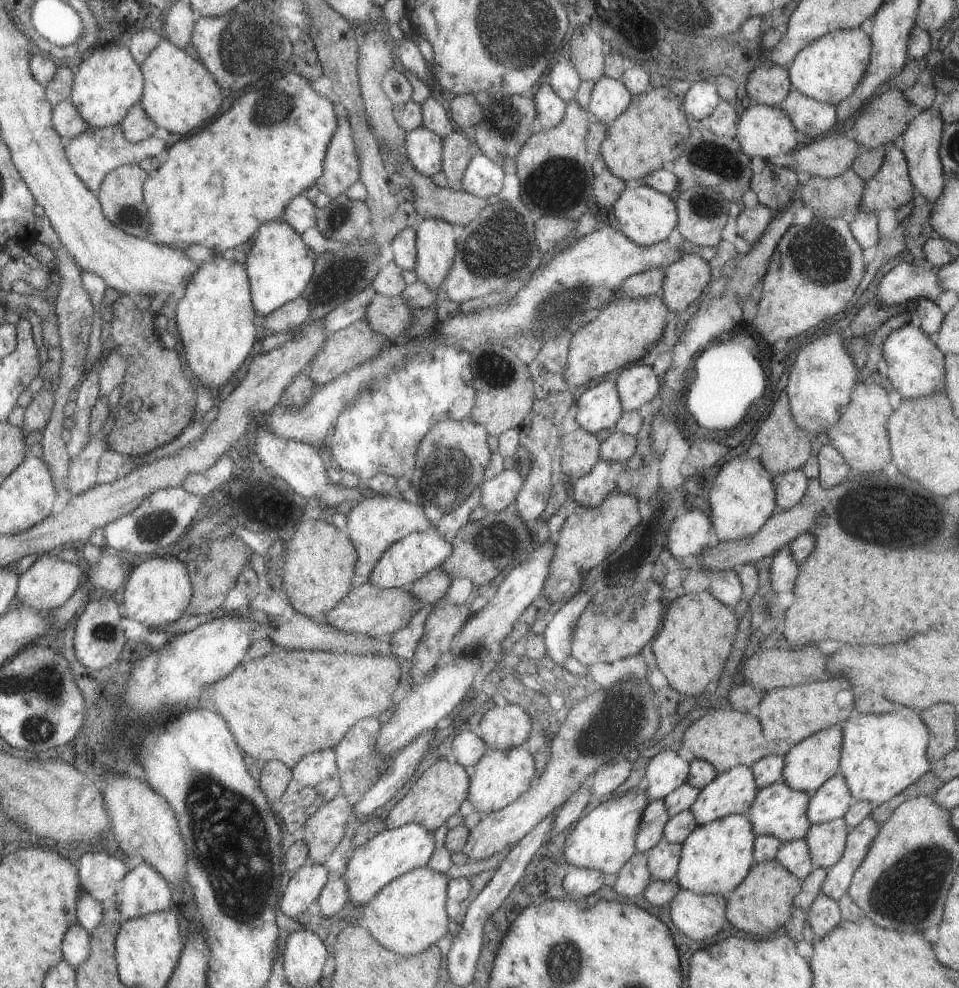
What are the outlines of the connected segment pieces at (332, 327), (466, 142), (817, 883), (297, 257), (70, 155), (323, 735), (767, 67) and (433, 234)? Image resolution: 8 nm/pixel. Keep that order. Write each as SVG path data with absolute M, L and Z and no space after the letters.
M372 287L358 291L356 296L350 297L350 300L346 300L338 308L331 310L326 316L319 319L327 336L346 328L357 320L364 319L366 307L375 294Z
M459 129L443 138L442 172L446 175L448 187L462 191L462 177L474 155L480 154L480 147L470 141Z
M776 859L756 863L727 898L727 921L746 934L754 934L756 938L778 934L785 930L791 914L795 913L794 906L807 909L816 900L827 874L827 868L818 867L801 881Z
M300 193L288 202L278 220L268 221L258 227L252 248L243 263L257 321L302 295L306 285L312 280L316 256L303 241L301 234L316 225L317 211L317 206L305 194Z
M118 125L106 128L88 126L86 131L81 132L68 143L65 153L76 176L94 193L111 170L122 165L138 165L145 158L158 156L166 148L166 143L167 140L155 135L137 143L130 142L124 138L122 129Z
M278 648L270 656L240 664L224 680L218 680L216 684L210 683L204 688L203 700L214 702L216 712L228 722L234 740L244 754L264 761L280 760L292 768L310 752L334 748L356 720L394 708L392 694L398 686L400 675L399 661L393 654L383 656L376 653L370 656L368 653L350 651L300 652Z
M766 61L749 74L745 88L753 103L779 107L791 91L787 68Z
M435 218L418 220L412 227L416 229L417 234L415 240L417 255L414 268L417 279L421 280L428 288L438 292L454 262L457 253L456 241L457 237L461 235L462 227Z

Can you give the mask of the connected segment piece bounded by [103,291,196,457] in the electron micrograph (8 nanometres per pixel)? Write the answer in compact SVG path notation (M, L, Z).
M107 291L103 300L103 303L108 302L113 315L110 327L107 330L114 346L111 351L121 354L127 360L119 404L112 413L111 422L108 426L107 445L108 449L129 457L143 456L149 450L172 442L194 420L196 400L196 392L192 388L190 380L184 374L184 368L182 368L178 354L172 349L162 348L157 343L158 332L152 326L152 314L136 310L134 308L136 299L131 295L120 295L116 292Z

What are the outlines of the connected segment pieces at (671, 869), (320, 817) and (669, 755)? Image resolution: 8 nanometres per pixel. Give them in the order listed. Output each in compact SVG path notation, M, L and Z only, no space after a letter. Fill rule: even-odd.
M662 838L655 847L645 852L648 858L648 868L654 881L675 880L682 847L680 843L669 843Z
M338 794L308 817L303 826L303 841L309 850L308 864L324 864L345 835L345 828L352 816L350 799Z
M666 750L652 757L645 768L648 787L645 789L649 800L663 799L681 784L687 782L689 763L676 751Z

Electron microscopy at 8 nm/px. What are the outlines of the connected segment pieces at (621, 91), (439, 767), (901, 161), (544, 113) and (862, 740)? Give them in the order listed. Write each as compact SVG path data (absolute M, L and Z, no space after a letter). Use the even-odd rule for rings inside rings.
M602 76L594 85L585 110L594 120L610 126L630 106L632 98L620 79Z
M446 758L435 762L384 817L385 828L395 829L408 823L416 823L424 825L430 833L434 833L450 817L458 814L460 805L467 799L469 782L470 770L461 764L451 763Z
M892 146L885 154L880 170L865 181L859 208L865 213L878 214L888 208L896 210L914 197L915 190L903 150Z
M546 82L532 92L537 110L536 126L547 129L556 126L564 116L567 102Z
M888 712L888 714L852 714L842 723L842 750L838 773L844 777L850 794L857 801L870 801L877 805L890 800L912 783L915 783L923 774L932 768L927 757L929 743L928 728L920 720L920 716L914 714L900 714L900 712Z

